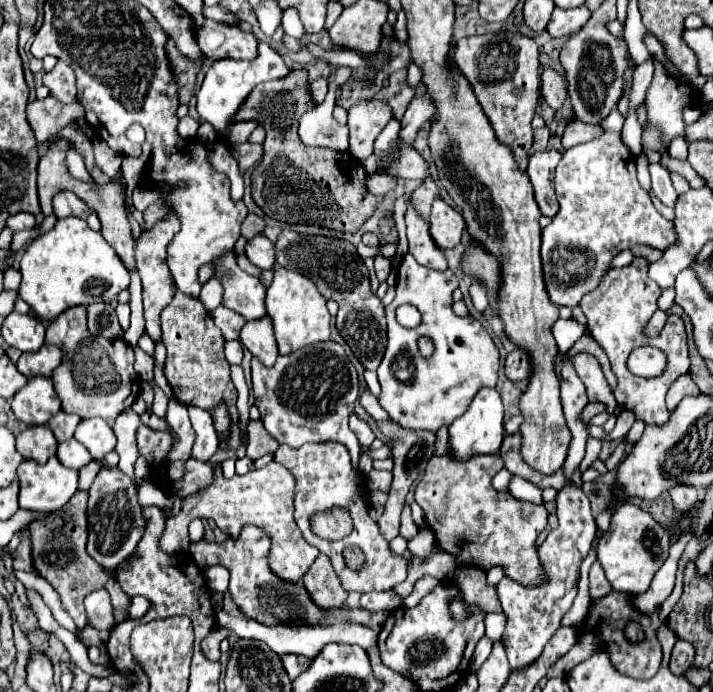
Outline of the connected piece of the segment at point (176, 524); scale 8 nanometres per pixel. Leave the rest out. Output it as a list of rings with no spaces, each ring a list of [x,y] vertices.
[[[272,460],[268,466],[260,470],[252,470],[250,476],[236,476],[232,480],[224,480],[220,466],[218,464],[212,464],[212,466],[214,466],[216,482],[210,488],[184,498],[184,506],[180,514],[166,520],[164,532],[160,536],[160,548],[166,554],[188,550],[188,524],[198,516],[212,518],[216,526],[230,538],[238,538],[240,536],[238,532],[242,530],[242,526],[254,524],[262,532],[266,532],[270,538],[270,552],[266,556],[270,570],[284,582],[290,582],[290,584],[300,582],[320,552],[304,540],[302,532],[298,530],[294,522],[294,516],[292,516],[294,514],[294,506],[292,506],[294,478],[292,474],[284,466],[278,466]]]

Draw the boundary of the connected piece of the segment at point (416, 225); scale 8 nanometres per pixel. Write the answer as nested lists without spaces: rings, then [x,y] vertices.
[[[408,206],[406,212],[406,228],[408,228],[408,244],[410,244],[410,254],[428,268],[434,270],[446,270],[446,258],[444,252],[436,246],[428,232],[428,222],[422,220],[412,206]]]

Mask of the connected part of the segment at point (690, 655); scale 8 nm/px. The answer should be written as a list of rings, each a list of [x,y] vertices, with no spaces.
[[[678,640],[674,650],[672,650],[672,660],[670,660],[670,670],[678,676],[682,676],[694,662],[694,646],[686,640]]]

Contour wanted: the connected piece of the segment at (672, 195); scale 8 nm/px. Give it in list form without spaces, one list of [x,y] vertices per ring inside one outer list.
[[[650,164],[650,176],[652,176],[652,190],[656,192],[656,196],[666,206],[674,206],[678,194],[676,194],[676,190],[672,186],[670,172],[666,168],[662,168],[660,164]]]

